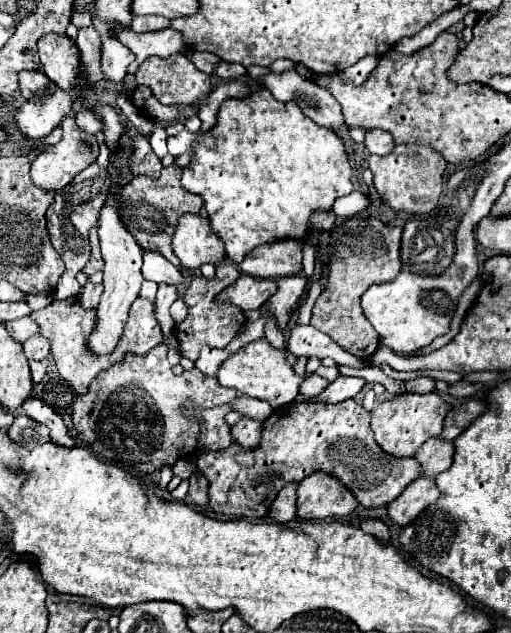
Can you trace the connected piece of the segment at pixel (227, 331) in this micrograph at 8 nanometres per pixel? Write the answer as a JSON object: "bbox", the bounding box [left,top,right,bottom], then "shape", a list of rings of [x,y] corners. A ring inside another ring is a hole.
{"bbox":[175,263,247,361],"shape":[[[221,263],[221,265],[217,265],[217,275],[213,281],[205,281],[203,277],[193,279],[193,283],[189,285],[189,289],[185,291],[185,297],[183,297],[183,301],[189,307],[189,315],[183,323],[175,325],[175,337],[179,339],[179,349],[181,349],[183,357],[189,357],[191,361],[195,361],[199,357],[199,351],[203,345],[225,349],[233,341],[233,337],[241,331],[243,323],[247,321],[243,311],[239,311],[239,307],[235,307],[235,305],[217,305],[215,303],[217,293],[221,293],[227,285],[231,285],[239,275],[241,273],[235,265]]]}

